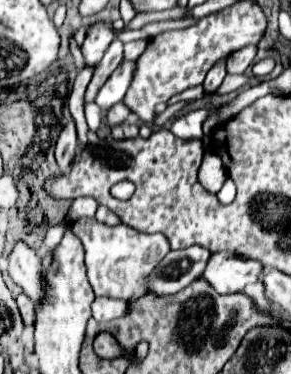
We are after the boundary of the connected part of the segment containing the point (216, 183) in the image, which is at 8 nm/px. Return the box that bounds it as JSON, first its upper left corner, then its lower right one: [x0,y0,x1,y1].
[199,151,227,193]

